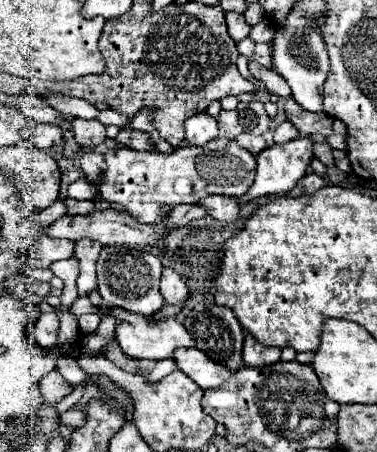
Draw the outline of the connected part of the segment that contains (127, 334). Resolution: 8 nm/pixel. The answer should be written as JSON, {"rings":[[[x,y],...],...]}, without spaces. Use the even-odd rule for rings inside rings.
{"rings":[[[116,308],[112,316],[118,316],[122,324],[116,328],[116,342],[120,344],[122,352],[128,354],[130,358],[146,358],[146,360],[162,360],[162,358],[172,358],[176,348],[194,348],[196,342],[190,338],[188,330],[176,320],[176,318],[166,318],[160,322],[150,322],[146,316],[140,318],[136,314],[130,314],[126,310]]]}

